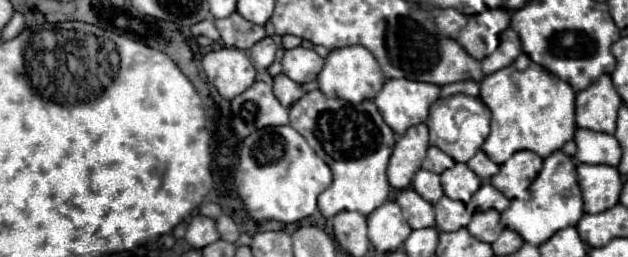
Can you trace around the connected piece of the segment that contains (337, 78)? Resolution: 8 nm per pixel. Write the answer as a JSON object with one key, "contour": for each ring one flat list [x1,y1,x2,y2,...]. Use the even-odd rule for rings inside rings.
{"contour":[[344,46,336,48,326,56,326,64,318,74,320,90,328,98,342,98,348,102,362,102,366,98,374,98,378,90,384,86,386,78,378,66,378,60,364,46]]}

